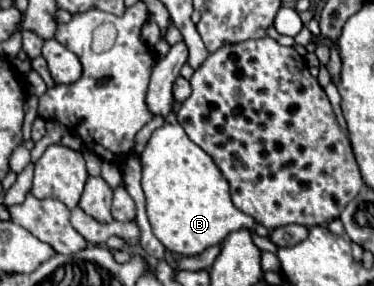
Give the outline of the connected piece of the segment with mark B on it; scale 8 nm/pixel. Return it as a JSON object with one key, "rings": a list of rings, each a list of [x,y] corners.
{"rings":[[[163,124],[153,132],[141,154],[141,168],[147,218],[153,234],[167,250],[181,256],[197,256],[241,228],[253,228],[261,236],[267,236],[265,228],[257,226],[251,216],[233,206],[227,180],[221,176],[211,156],[191,142],[179,124]]]}

